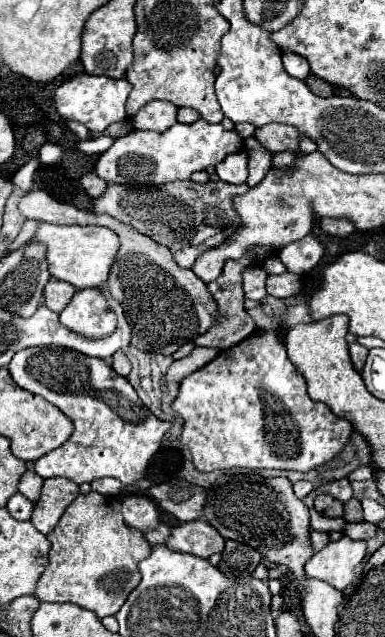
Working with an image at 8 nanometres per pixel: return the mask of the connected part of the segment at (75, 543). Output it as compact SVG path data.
M98 492L78 494L76 500L66 508L56 528L48 534L52 544L48 554L48 568L42 572L34 596L40 602L74 602L86 610L92 610L98 618L114 616L126 602L128 594L140 584L138 562L150 556L150 546L144 534L122 520L122 504L114 496L104 496Z

